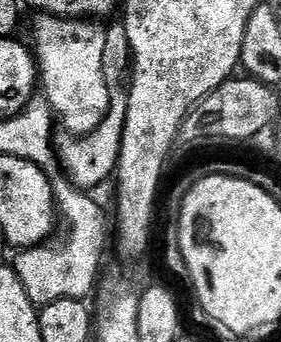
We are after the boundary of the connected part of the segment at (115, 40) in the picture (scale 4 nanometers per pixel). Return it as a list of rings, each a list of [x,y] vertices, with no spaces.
[[[117,22],[107,29],[105,49],[103,53],[103,74],[109,77],[112,93],[116,95],[103,122],[87,137],[74,136],[66,132],[54,137],[54,150],[57,153],[58,165],[62,173],[73,186],[86,192],[93,192],[108,177],[114,175],[117,168],[118,156],[121,155],[123,128],[126,126],[128,93],[124,86],[131,70],[132,54],[130,41],[124,23]]]

